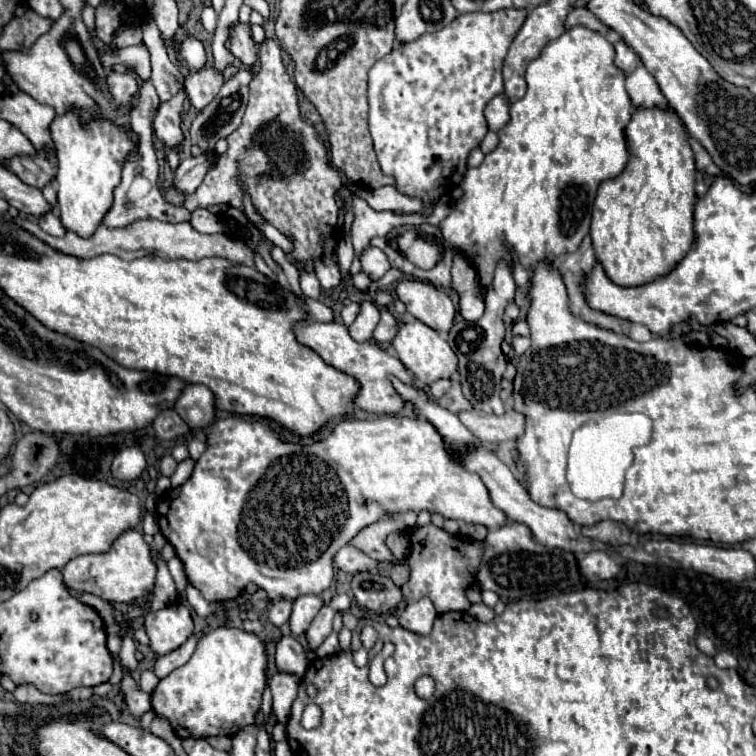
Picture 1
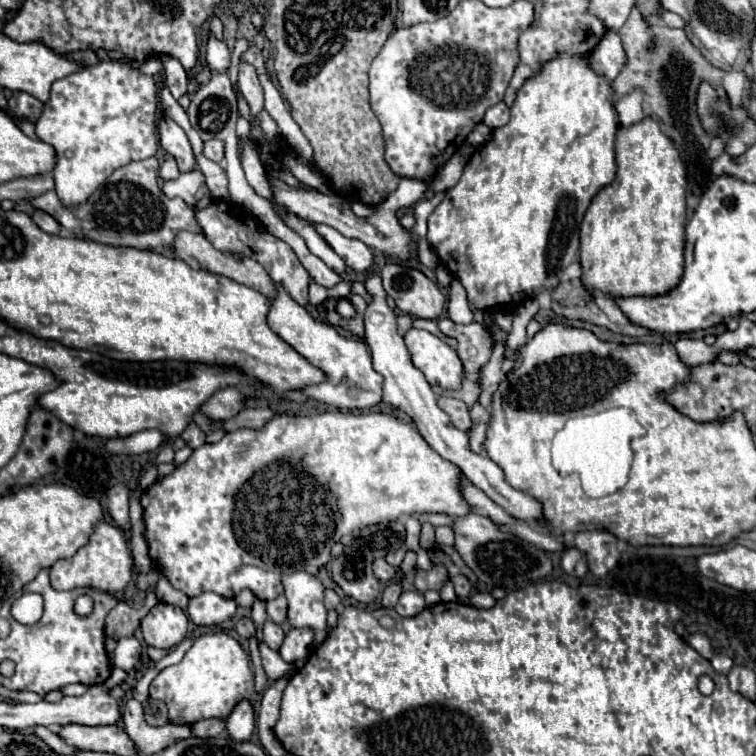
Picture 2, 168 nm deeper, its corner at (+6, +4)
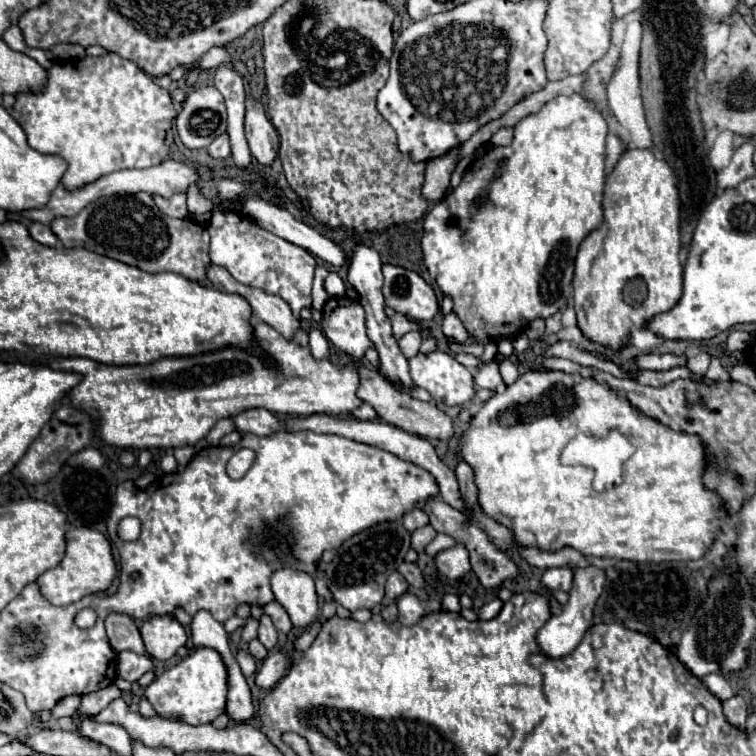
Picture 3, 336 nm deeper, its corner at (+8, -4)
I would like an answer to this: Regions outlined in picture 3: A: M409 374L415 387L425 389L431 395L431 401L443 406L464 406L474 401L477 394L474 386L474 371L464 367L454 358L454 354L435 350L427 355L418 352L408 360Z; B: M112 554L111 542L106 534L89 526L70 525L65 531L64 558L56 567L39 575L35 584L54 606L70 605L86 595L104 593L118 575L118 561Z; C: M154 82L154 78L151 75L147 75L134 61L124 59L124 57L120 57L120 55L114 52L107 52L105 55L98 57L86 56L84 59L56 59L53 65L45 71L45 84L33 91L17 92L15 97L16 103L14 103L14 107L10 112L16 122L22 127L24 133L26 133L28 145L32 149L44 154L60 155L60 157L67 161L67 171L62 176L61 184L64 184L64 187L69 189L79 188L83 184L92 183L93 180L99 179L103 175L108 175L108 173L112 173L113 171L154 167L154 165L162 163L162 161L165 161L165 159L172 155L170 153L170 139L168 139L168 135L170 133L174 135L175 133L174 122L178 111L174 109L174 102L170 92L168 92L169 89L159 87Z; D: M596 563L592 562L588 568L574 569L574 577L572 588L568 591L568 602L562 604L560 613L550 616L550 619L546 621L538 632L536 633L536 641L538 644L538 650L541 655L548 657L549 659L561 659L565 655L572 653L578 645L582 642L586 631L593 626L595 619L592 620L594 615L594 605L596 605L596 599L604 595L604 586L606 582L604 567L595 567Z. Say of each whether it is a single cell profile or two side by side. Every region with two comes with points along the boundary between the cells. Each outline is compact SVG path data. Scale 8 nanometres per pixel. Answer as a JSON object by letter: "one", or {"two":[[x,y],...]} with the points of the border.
{"A":"one","B":"one","C":"one","D":"one"}

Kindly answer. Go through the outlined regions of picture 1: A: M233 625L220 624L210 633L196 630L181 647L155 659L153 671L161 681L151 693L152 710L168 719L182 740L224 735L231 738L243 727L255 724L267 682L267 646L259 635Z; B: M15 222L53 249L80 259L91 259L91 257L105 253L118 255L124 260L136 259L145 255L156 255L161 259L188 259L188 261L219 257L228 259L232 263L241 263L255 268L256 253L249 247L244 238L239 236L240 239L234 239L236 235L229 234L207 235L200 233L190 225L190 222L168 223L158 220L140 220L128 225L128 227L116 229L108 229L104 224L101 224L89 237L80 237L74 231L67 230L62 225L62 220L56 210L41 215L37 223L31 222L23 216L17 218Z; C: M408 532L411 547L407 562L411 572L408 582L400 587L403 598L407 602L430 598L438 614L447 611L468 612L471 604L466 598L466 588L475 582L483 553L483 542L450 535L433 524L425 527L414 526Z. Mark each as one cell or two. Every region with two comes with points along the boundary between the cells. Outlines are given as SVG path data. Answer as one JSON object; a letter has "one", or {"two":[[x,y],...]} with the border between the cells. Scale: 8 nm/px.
{"A":{"two":[[204,631],[187,661],[160,679]]},"B":{"two":[[37,223],[42,230],[54,236],[60,237],[67,230]]},"C":"one"}

